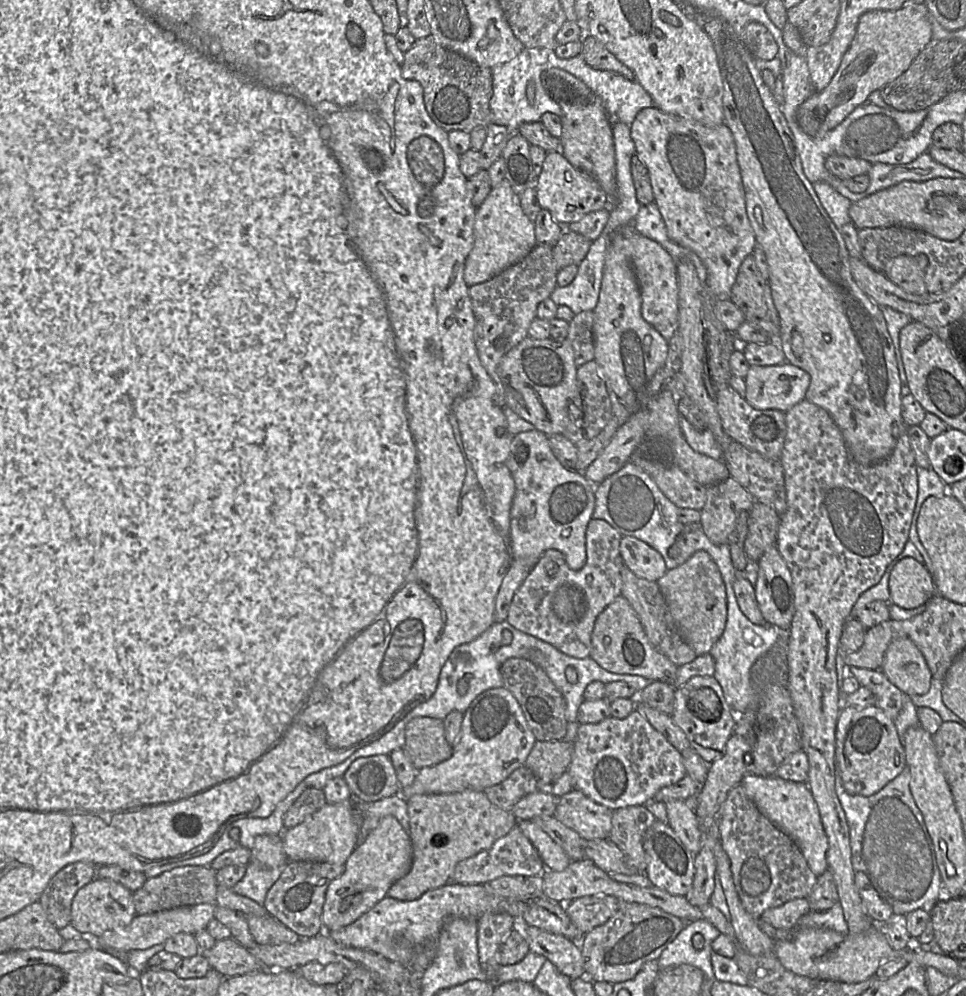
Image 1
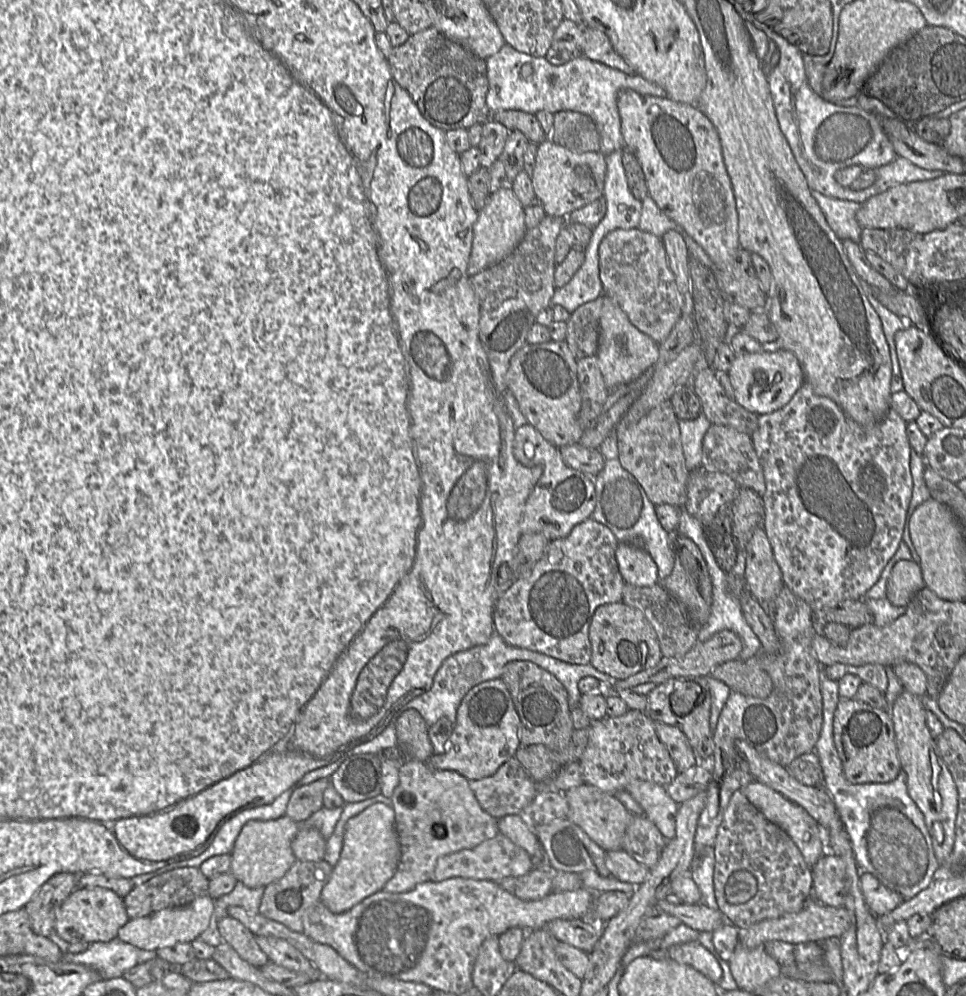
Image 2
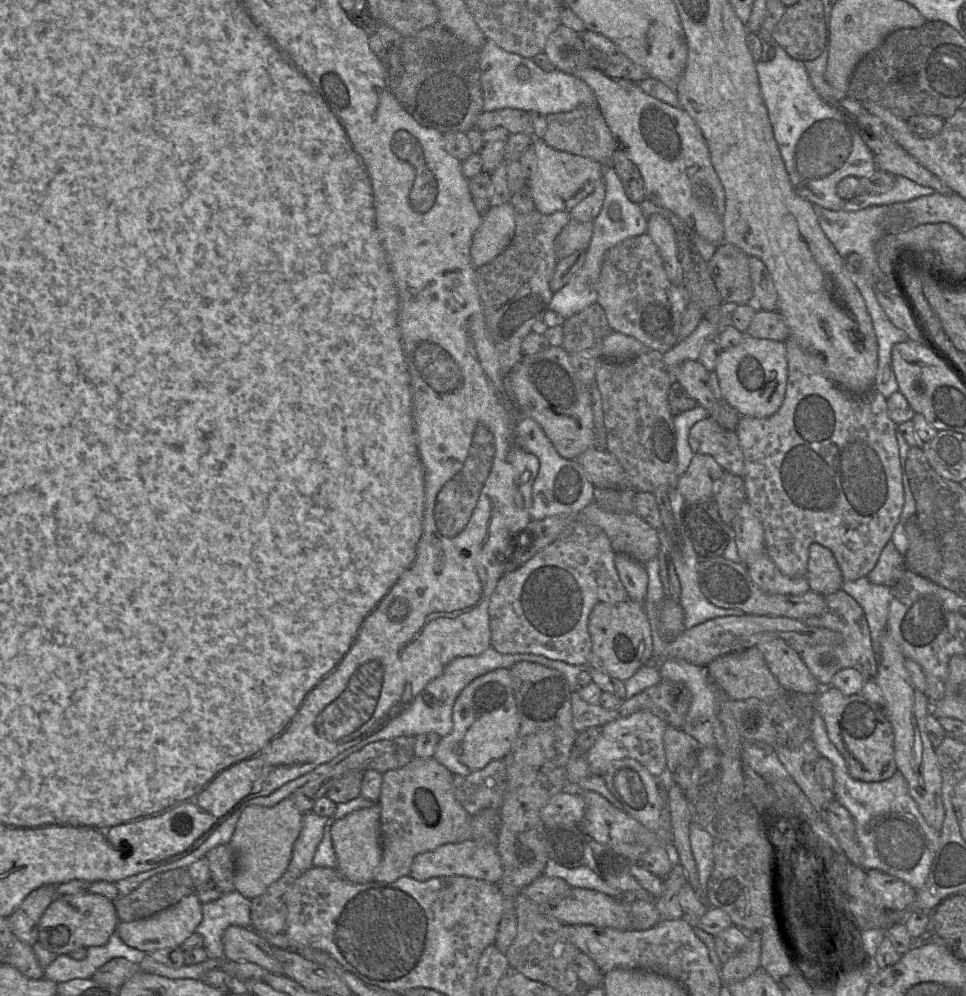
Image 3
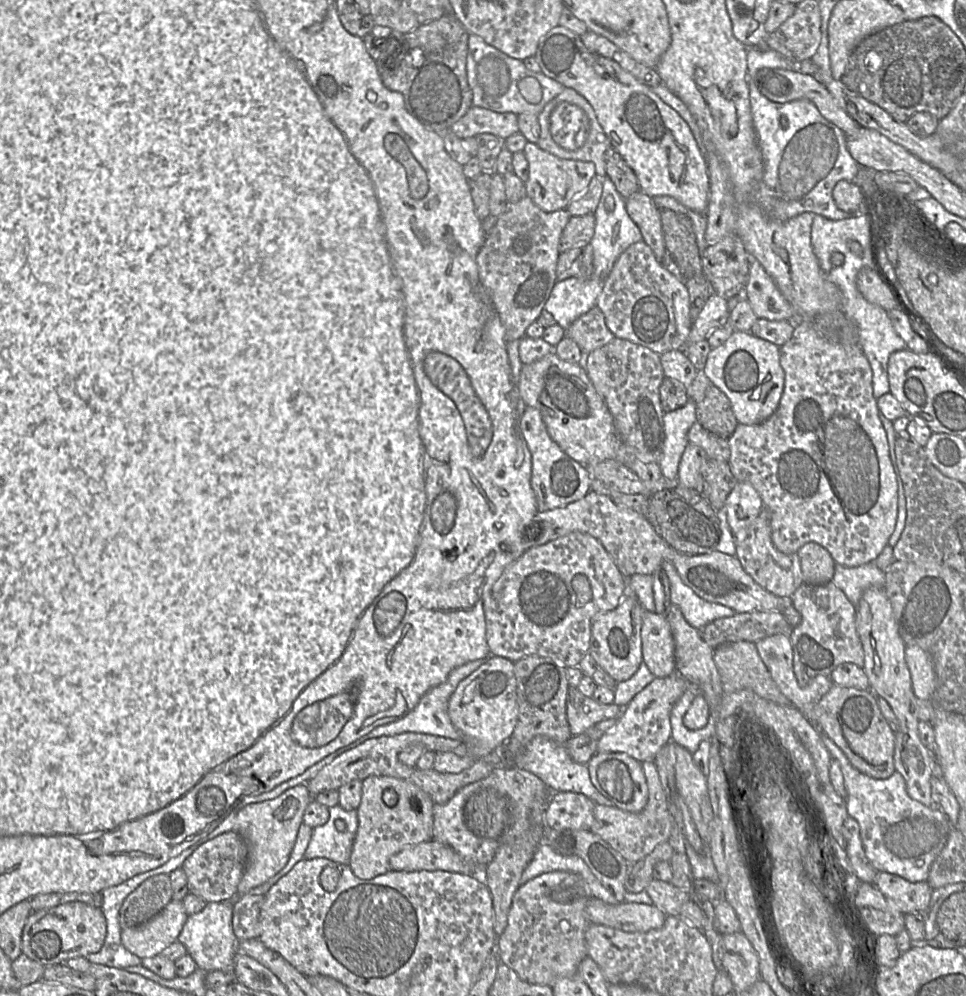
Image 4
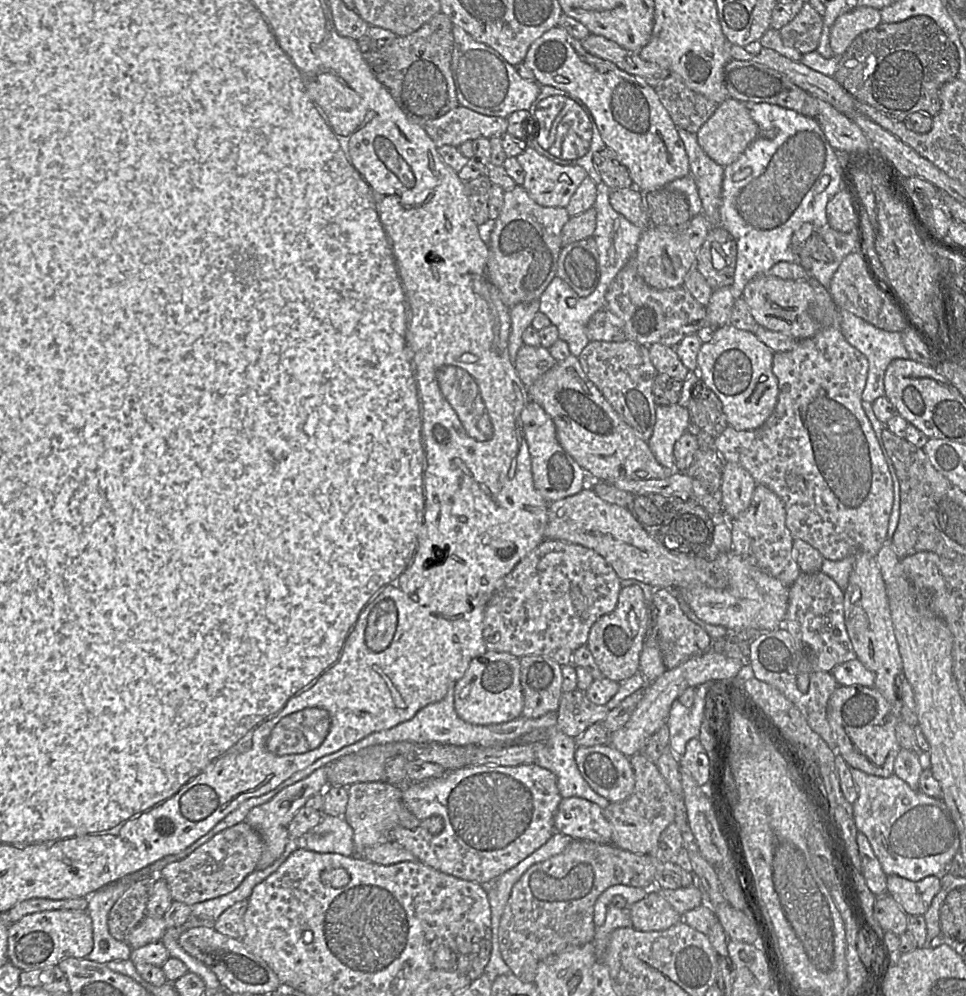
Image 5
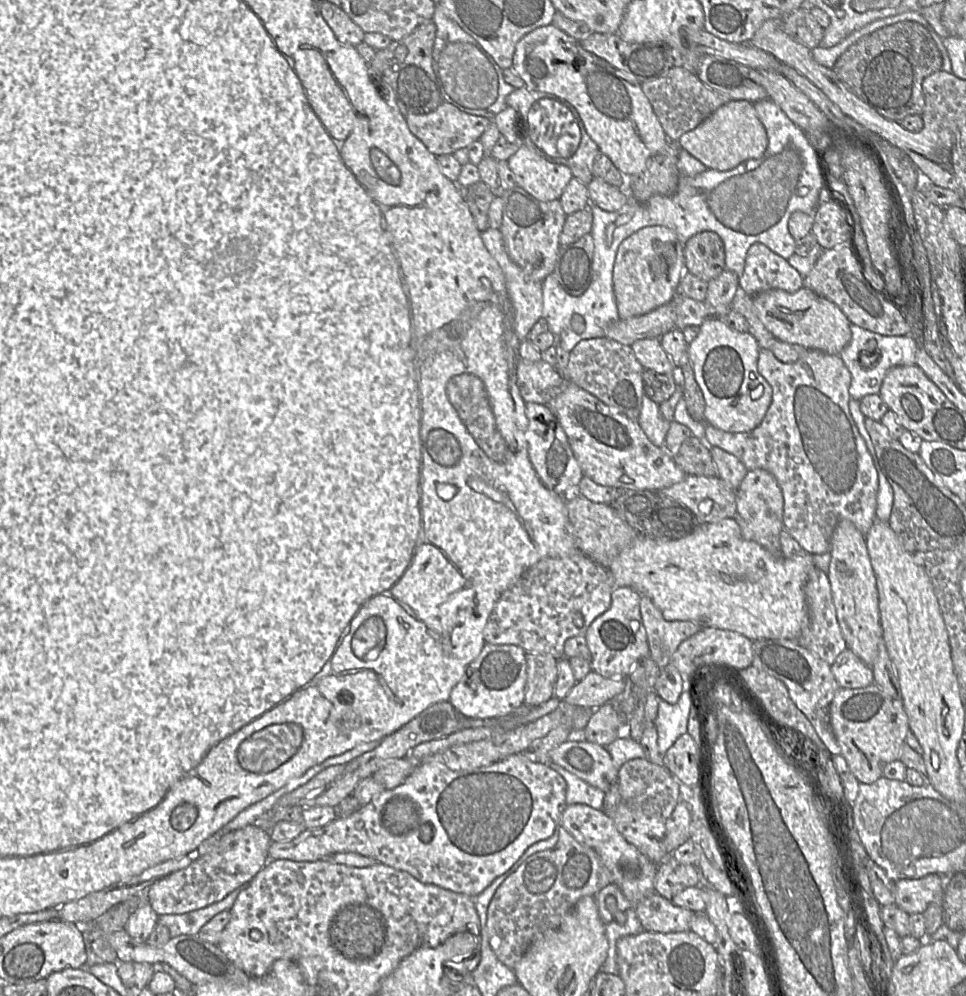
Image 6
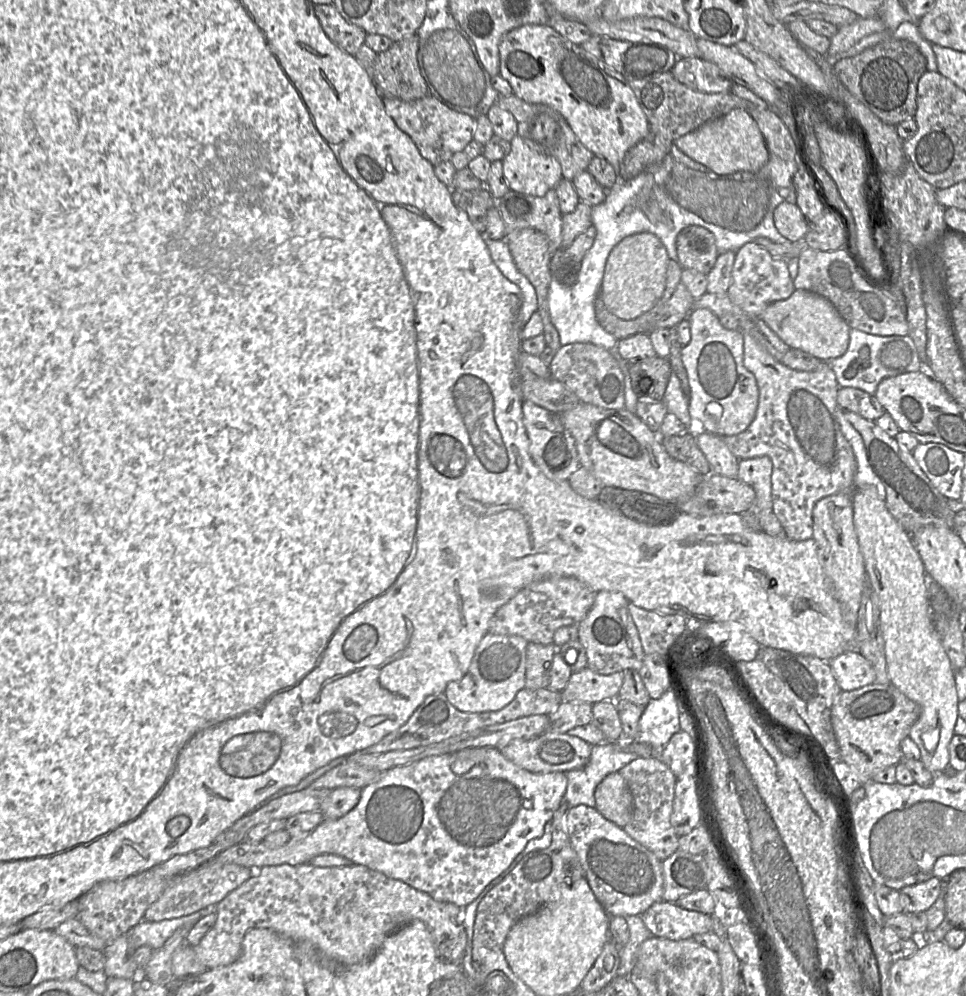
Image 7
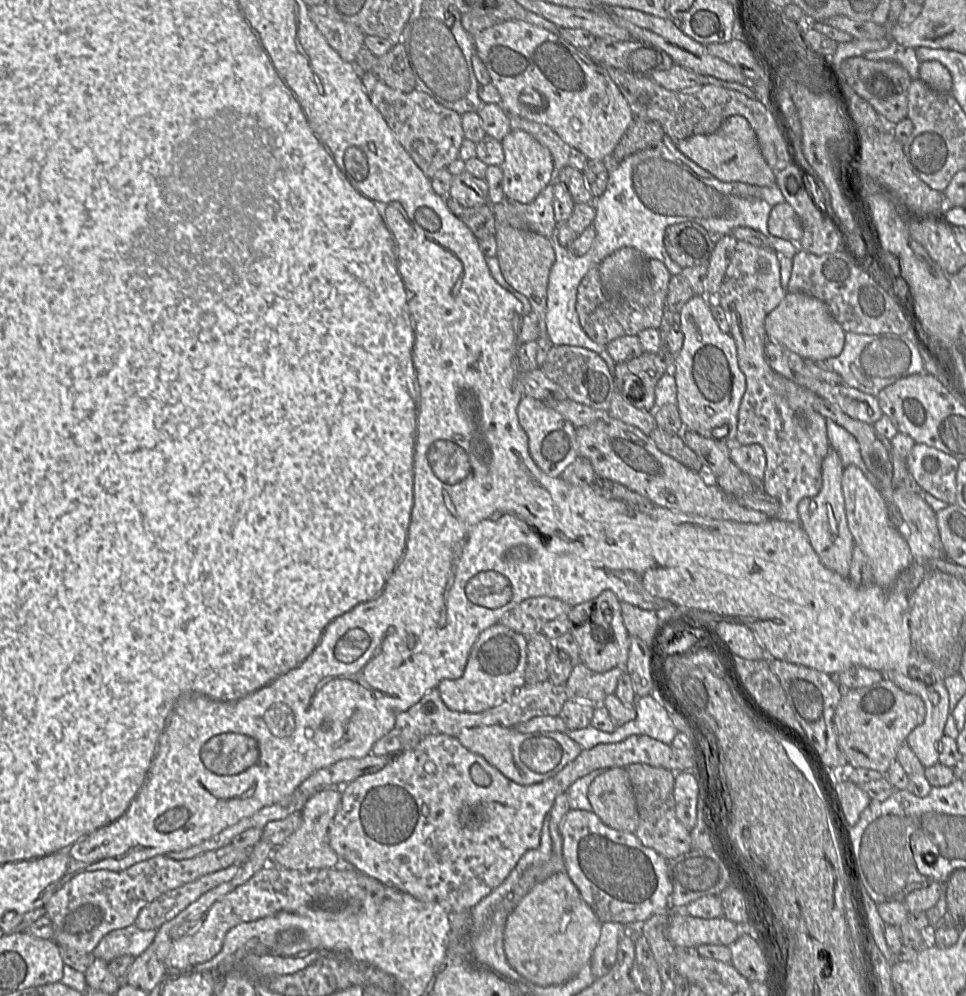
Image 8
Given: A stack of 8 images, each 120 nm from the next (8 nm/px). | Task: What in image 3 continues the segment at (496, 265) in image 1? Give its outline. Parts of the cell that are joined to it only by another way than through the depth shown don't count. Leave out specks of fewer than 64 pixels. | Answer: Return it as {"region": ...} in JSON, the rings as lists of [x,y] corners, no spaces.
{"region":[[[510,202],[491,206],[472,240],[471,259],[479,268],[496,258],[511,242],[517,212]]]}

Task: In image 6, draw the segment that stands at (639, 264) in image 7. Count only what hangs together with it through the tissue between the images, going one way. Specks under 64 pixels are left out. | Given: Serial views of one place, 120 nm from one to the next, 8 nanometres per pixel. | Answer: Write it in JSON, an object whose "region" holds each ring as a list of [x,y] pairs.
{"region":[[[649,226],[619,245],[613,268],[613,290],[620,319],[645,315],[672,301],[685,272],[684,245],[671,229]]]}

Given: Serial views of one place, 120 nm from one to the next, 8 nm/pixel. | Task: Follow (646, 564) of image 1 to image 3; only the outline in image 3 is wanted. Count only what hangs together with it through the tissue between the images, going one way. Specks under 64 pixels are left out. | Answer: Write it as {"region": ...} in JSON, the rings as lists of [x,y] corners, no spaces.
{"region":[[[615,553],[615,568],[626,590],[627,598],[643,603],[648,584],[645,564],[625,554]]]}

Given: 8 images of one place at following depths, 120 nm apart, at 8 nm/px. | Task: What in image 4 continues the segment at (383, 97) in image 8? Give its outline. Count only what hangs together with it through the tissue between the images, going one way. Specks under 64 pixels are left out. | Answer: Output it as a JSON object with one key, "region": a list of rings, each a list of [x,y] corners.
{"region":[[[473,105],[449,132],[462,140],[486,133],[505,140],[519,132],[518,117],[514,113],[498,113]]]}

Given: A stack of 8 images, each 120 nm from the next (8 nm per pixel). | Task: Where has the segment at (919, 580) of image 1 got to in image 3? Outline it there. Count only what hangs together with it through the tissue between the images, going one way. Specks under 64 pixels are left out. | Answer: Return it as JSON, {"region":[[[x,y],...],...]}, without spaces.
{"region":[[[890,541],[882,550],[868,578],[874,584],[891,586],[903,576],[905,570],[909,570],[906,567],[905,555],[899,553]]]}

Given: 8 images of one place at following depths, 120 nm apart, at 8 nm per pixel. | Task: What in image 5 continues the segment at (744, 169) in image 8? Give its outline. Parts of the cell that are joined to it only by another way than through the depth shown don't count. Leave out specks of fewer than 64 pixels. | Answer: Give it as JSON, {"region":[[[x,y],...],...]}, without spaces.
{"region":[[[728,98],[718,105],[712,116],[696,132],[697,142],[703,151],[720,166],[733,163],[763,132],[752,119],[746,105]]]}

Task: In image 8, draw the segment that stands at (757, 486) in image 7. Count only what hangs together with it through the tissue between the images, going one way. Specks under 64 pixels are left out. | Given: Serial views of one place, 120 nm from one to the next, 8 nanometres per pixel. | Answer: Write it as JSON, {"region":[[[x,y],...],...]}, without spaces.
{"region":[[[759,444],[730,445],[732,462],[756,484],[762,484],[766,468],[766,456]]]}

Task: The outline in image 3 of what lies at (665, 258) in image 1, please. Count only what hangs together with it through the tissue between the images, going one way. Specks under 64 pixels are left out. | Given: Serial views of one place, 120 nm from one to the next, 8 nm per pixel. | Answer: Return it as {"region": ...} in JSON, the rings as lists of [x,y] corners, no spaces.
{"region":[[[647,233],[627,238],[605,253],[597,303],[604,309],[612,331],[635,338],[648,350],[666,353],[679,342],[679,329],[689,302],[685,287],[669,280],[658,248]]]}

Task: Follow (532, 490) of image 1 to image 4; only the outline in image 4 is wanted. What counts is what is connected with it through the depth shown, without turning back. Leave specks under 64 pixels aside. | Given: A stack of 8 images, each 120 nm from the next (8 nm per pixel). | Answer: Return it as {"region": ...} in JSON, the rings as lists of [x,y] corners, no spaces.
{"region":[[[526,407],[521,418],[521,431],[532,456],[531,487],[536,496],[538,512],[564,507],[591,491],[586,467],[569,457],[552,440],[538,409]]]}

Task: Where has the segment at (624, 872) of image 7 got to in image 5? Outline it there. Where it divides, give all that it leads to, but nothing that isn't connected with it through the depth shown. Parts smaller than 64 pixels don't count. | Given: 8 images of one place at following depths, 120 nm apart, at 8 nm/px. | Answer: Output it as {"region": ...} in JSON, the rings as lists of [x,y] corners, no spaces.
{"region":[[[562,798],[554,816],[557,832],[573,840],[611,844],[612,828],[603,815],[603,809],[584,798]]]}

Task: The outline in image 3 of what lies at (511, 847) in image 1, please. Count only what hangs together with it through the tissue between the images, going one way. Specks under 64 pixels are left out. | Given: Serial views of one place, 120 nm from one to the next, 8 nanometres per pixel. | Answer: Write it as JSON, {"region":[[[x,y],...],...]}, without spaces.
{"region":[[[468,839],[458,843],[447,843],[434,850],[417,855],[413,860],[409,876],[418,881],[425,881],[434,877],[459,875],[497,884],[502,874],[503,869],[497,844],[493,841]]]}

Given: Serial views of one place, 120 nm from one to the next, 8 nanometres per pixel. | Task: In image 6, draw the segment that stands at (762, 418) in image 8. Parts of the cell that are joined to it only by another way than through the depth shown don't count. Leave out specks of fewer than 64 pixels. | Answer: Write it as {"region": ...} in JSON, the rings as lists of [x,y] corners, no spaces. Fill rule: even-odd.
{"region":[[[756,243],[747,251],[744,271],[738,281],[739,288],[753,297],[773,289],[794,293],[803,287],[804,277],[788,260]],[[760,348],[757,370],[772,388],[772,401],[762,420],[762,422],[749,432],[729,433],[711,425],[705,424],[705,442],[710,447],[718,447],[732,455],[743,463],[748,471],[763,469],[771,473],[781,489],[783,506],[784,529],[794,538],[805,551],[811,554],[825,554],[830,549],[830,539],[832,533],[840,520],[846,519],[852,522],[856,528],[865,535],[876,520],[877,491],[878,491],[878,471],[864,439],[852,418],[849,410],[849,386],[851,374],[838,354],[827,354],[818,350],[807,350],[796,362],[783,363],[774,354],[765,348]]]}

